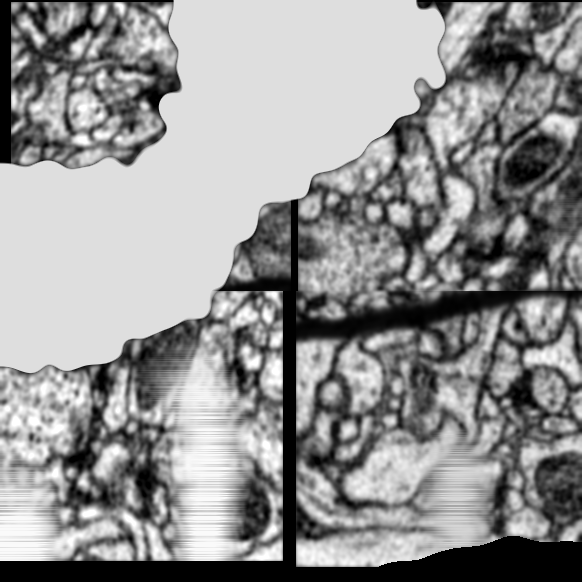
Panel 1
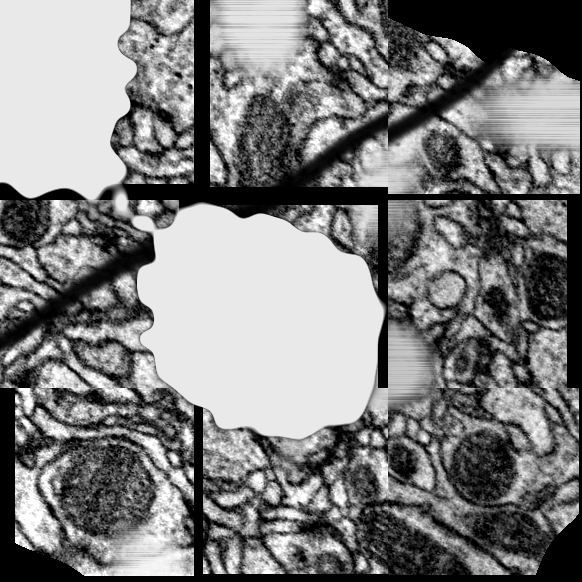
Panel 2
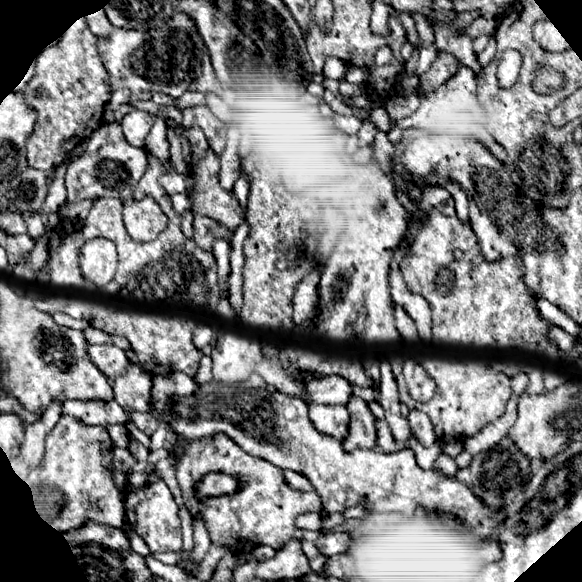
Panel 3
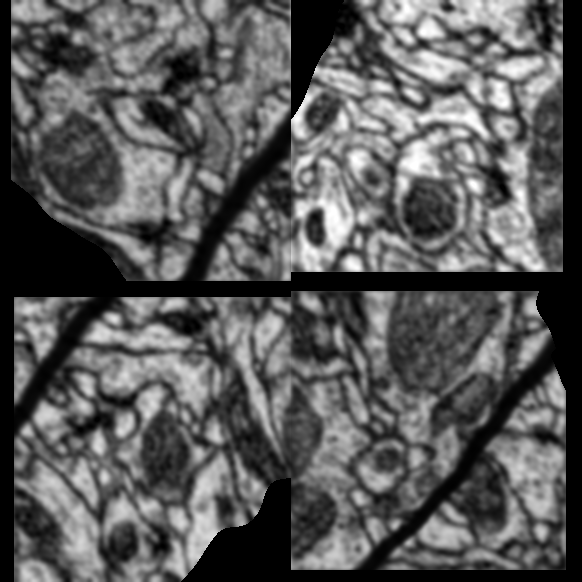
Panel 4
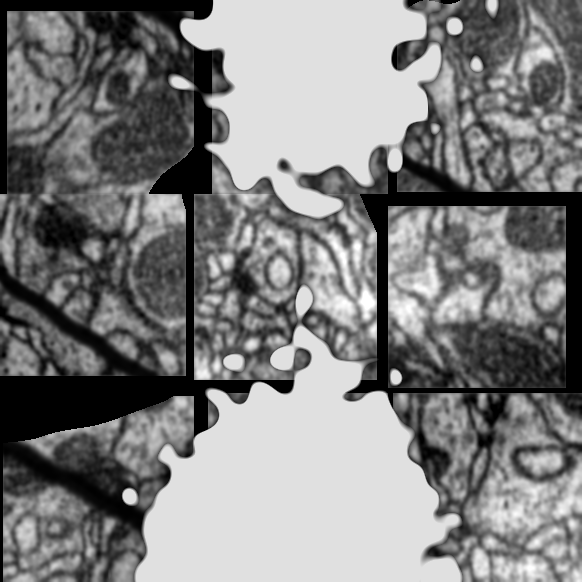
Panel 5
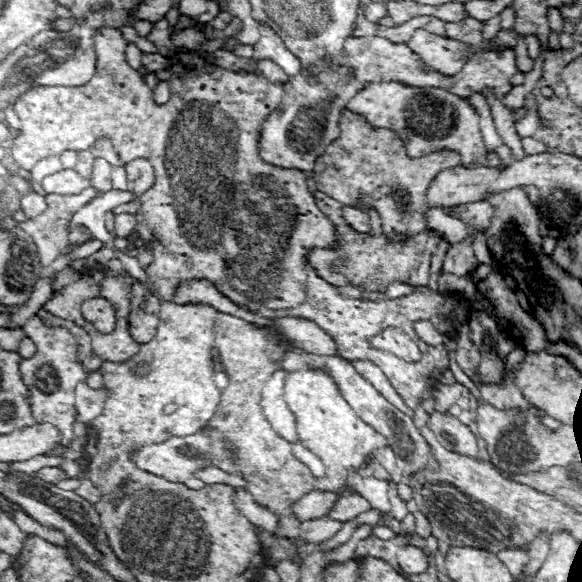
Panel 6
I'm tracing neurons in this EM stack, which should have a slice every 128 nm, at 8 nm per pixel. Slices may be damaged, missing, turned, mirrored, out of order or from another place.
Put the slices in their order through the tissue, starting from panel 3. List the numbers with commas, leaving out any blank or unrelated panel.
3, 5, 2, 6, 4, 1

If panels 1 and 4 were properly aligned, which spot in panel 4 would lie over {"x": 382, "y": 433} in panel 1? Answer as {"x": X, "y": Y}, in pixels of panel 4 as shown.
{"x": 277, "y": 232}

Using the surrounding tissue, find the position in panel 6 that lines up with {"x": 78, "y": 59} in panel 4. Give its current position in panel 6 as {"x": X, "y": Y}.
{"x": 124, "y": 445}

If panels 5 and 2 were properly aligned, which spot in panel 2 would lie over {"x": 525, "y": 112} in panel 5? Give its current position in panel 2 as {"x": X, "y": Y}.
{"x": 395, "y": 430}

